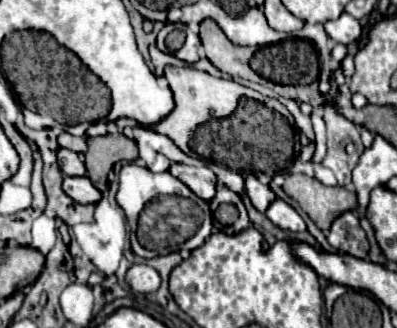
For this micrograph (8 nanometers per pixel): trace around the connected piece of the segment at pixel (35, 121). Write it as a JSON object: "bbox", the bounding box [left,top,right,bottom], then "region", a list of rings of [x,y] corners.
{"bbox":[22,108,50,130],"region":[[[22,108],[22,112],[24,112],[24,120],[26,120],[26,126],[28,126],[28,128],[42,130],[42,128],[50,126],[50,124],[46,124],[46,122],[44,122],[44,116],[40,116],[40,114],[34,114],[34,112],[26,110],[26,108]]]}

